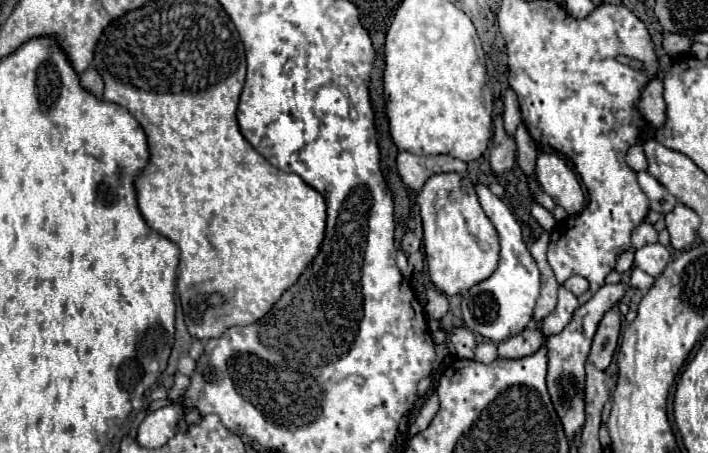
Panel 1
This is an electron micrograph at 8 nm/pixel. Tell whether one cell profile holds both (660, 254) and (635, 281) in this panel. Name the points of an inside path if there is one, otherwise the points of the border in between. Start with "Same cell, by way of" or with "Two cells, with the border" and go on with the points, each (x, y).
Two cells, with the border (634, 265), (641, 268), (641, 270), (647, 272), (647, 274), (650, 274), (651, 276), (655, 277)

